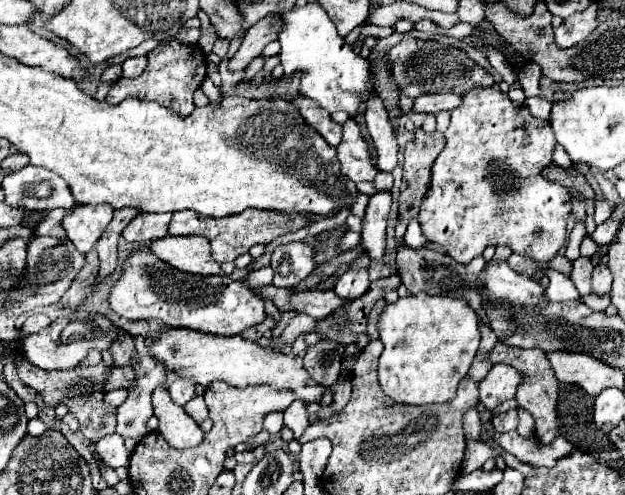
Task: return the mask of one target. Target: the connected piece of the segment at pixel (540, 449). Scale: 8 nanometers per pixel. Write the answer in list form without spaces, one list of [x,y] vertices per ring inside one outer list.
[[[481,403],[477,405],[477,411],[483,419],[483,435],[481,441],[493,441],[499,447],[503,447],[507,453],[515,455],[519,461],[529,463],[533,467],[553,467],[559,459],[567,457],[575,447],[565,441],[563,437],[557,437],[551,445],[541,445],[537,439],[519,439],[517,431],[511,433],[495,433],[491,429],[491,411],[485,409]]]

